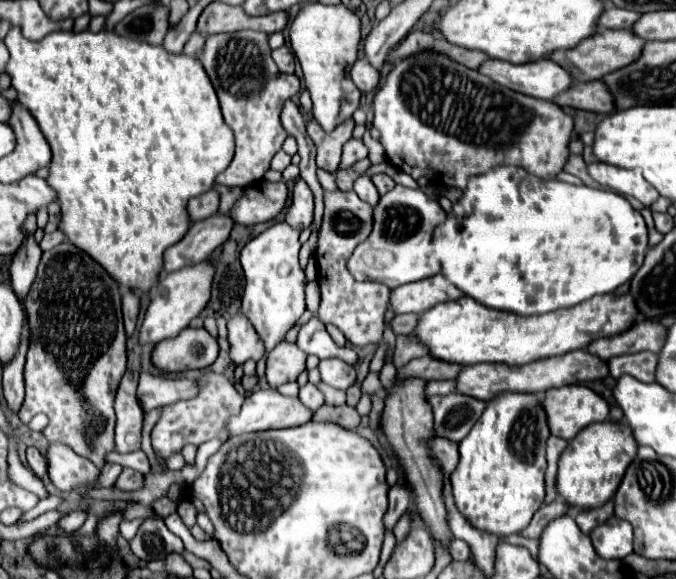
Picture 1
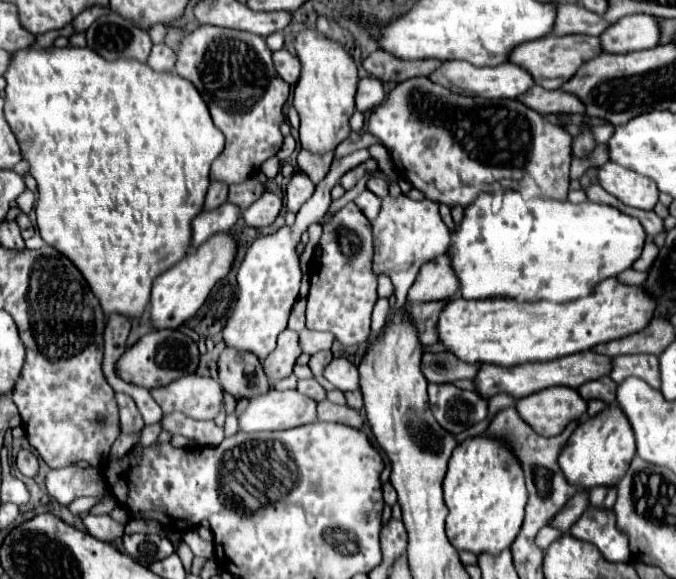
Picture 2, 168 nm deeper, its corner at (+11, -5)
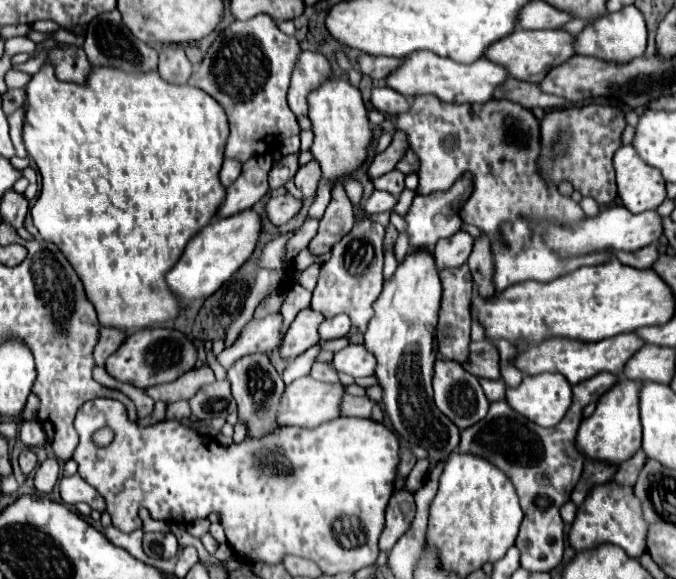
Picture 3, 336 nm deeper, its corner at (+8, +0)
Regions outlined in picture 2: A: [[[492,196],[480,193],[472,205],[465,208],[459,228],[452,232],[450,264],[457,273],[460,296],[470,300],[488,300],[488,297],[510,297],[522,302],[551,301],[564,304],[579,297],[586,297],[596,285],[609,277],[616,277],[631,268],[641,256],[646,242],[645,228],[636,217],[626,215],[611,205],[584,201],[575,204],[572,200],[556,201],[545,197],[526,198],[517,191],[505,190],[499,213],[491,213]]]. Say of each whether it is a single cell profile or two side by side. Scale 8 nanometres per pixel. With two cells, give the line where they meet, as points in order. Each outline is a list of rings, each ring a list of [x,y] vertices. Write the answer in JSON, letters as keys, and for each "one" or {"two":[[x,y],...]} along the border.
{"A":"one"}

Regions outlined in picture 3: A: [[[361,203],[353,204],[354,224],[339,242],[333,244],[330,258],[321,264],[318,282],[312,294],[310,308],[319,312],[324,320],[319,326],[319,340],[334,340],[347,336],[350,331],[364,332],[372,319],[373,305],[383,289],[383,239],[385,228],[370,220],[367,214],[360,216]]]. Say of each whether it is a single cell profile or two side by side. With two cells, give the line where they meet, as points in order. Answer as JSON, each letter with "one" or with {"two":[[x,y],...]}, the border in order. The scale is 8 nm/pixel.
{"A":{"two":[[324,319],[334,315],[345,314],[352,329]]}}

